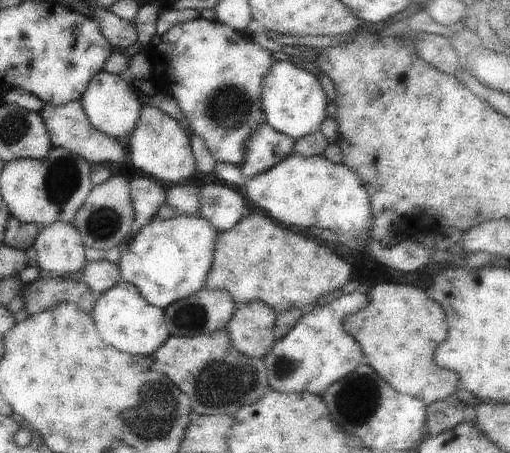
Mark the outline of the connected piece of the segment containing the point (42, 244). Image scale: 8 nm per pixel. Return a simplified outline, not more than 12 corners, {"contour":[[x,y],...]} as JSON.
{"contour":[[72,223],[43,226],[32,246],[37,267],[58,276],[87,262]]}

